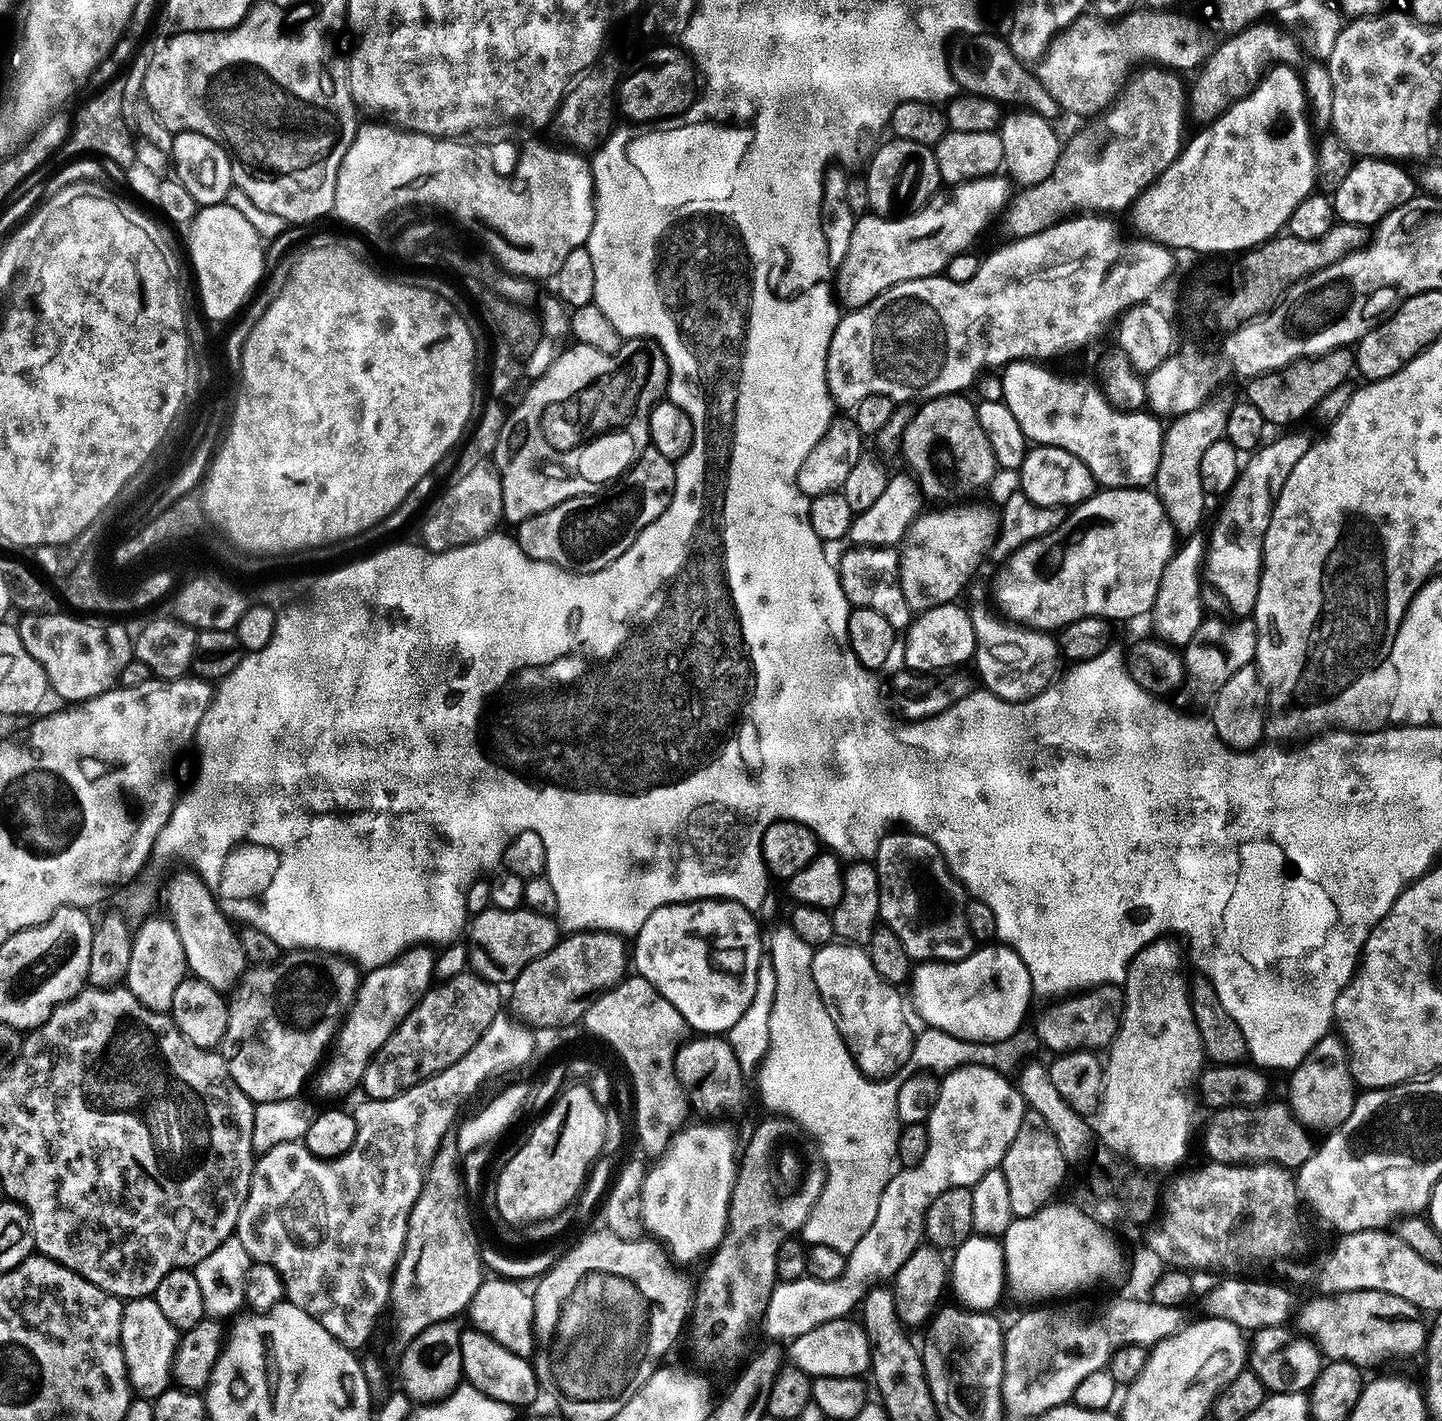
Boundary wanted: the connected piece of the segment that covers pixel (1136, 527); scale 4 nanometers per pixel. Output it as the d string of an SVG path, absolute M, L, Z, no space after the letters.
M1104 488L1093 492L1089 500L1083 500L1082 503L1075 505L1069 511L1067 518L1052 532L1045 536L1039 536L1036 540L1029 541L1028 544L1021 545L1011 556L1003 561L1000 573L996 576L996 581L992 584L992 592L996 595L996 604L1000 607L999 615L1005 621L1013 625L1023 626L1028 630L1062 630L1068 624L1078 622L1087 616L1101 616L1102 619L1109 622L1115 620L1132 620L1135 616L1147 617L1152 610L1152 604L1156 601L1160 579L1164 573L1164 567L1168 564L1174 544L1174 533L1172 523L1162 506L1162 502L1156 496L1155 491L1145 490L1143 488Z

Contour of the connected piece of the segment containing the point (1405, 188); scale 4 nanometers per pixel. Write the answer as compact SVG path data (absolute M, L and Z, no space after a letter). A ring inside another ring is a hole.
M1392 158L1357 159L1348 177L1342 181L1342 186L1338 186L1338 190L1331 197L1332 205L1336 207L1337 221L1376 226L1386 214L1417 195L1417 181L1400 164L1403 163Z

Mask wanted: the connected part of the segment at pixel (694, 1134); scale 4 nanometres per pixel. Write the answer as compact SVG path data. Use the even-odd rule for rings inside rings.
M700 1122L704 1124L696 1124L685 1127L683 1130L676 1133L672 1139L672 1143L664 1149L662 1158L656 1165L649 1167L644 1173L644 1185L640 1191L640 1212L642 1215L643 1227L648 1227L653 1237L657 1241L663 1242L670 1249L671 1255L675 1257L677 1261L680 1260L694 1260L698 1256L701 1258L707 1257L709 1254L716 1251L722 1238L724 1237L724 1231L728 1228L728 1203L730 1202L730 1194L732 1193L732 1187L734 1186L734 1178L736 1177L736 1171L738 1169L738 1148L732 1145L731 1136L722 1128L715 1128L715 1123L712 1122Z

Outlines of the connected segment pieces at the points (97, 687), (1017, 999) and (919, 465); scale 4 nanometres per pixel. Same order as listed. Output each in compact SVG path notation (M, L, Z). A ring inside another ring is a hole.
M24 614L18 620L20 637L30 650L33 658L40 663L48 679L48 687L57 692L64 702L79 702L89 700L98 694L108 692L117 687L122 670L134 659L134 640L120 624L111 624L108 620L83 620L83 615L60 616L61 614Z
M1003 942L985 943L961 960L917 963L910 972L911 984L911 1007L916 1007L927 1027L974 1043L1010 1039L1021 1030L1028 1003L1034 1000L1032 979L1022 958Z
M936 394L919 409L912 413L912 421L906 426L902 441L902 456L908 459L907 467L917 475L923 491L936 492L943 486L944 480L940 476L948 475L956 484L964 488L976 488L979 484L988 484L992 475L998 472L998 465L994 458L994 450L990 450L990 442L986 442L986 434L978 422L976 404L967 400L964 394Z

